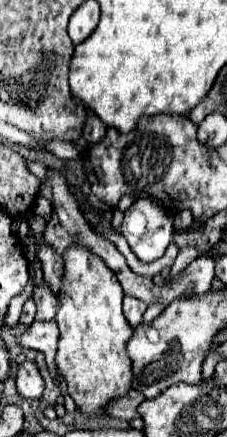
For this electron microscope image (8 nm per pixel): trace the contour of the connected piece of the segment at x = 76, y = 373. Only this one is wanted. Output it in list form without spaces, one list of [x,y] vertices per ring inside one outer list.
[[[72,245],[64,251],[64,275],[58,291],[60,309],[54,321],[60,329],[56,365],[68,383],[68,395],[84,413],[102,413],[106,405],[130,391],[132,363],[126,353],[126,343],[132,337],[132,327],[122,315],[124,291],[106,263],[90,249]]]

